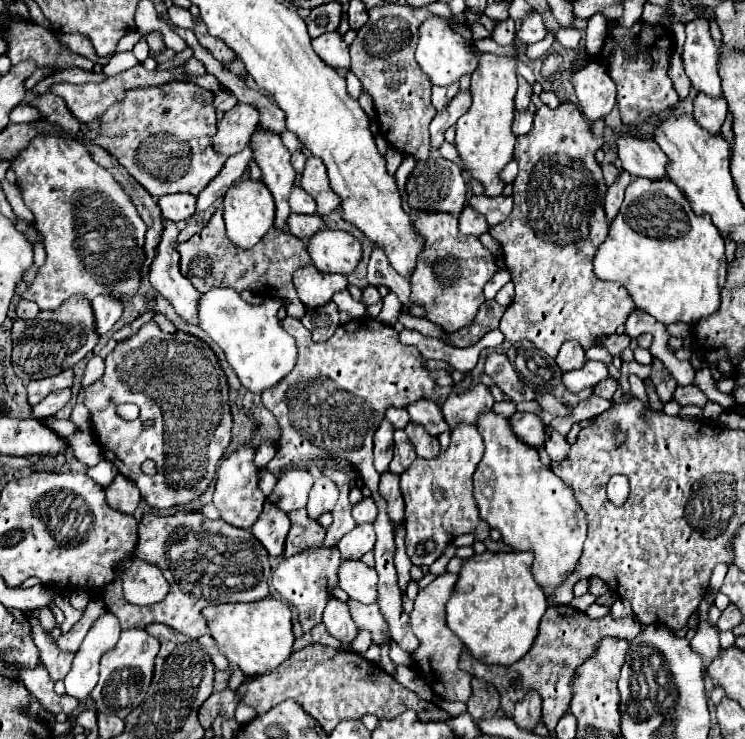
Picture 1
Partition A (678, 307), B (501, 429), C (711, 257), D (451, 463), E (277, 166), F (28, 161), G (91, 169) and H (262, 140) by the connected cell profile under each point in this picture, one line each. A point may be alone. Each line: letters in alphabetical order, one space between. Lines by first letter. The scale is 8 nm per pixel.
A C
B
D
E H
F G

